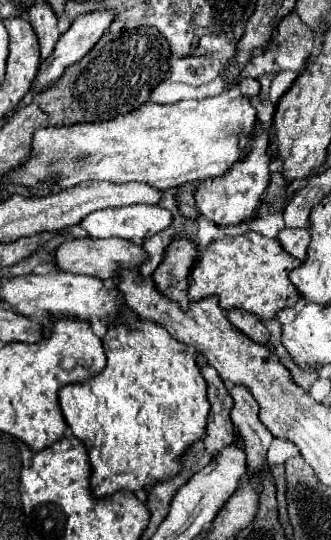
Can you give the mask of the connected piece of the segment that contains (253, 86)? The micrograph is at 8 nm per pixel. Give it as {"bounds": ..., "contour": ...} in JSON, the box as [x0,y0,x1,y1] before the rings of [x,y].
{"bounds":[238,78,260,98],"contour":[[[242,78],[238,86],[240,86],[242,96],[246,96],[246,98],[252,98],[252,96],[260,94],[260,82],[254,80],[254,78]]]}

